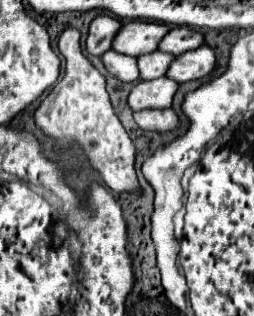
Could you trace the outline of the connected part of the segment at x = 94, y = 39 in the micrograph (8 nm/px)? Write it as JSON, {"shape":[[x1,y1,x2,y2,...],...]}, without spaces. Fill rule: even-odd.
{"shape":[[98,16,90,24,90,32,86,38,86,48,94,56,102,56,104,52,112,50,112,40,122,28,122,22,112,16]]}

